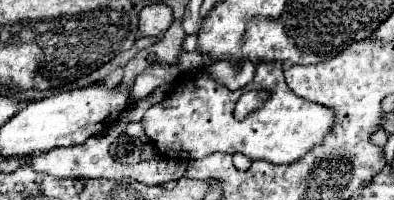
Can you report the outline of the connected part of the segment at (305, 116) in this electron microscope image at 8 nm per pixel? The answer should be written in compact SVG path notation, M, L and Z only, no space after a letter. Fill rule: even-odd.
M258 64L256 76L244 88L230 92L206 76L206 72L194 72L182 76L192 80L178 80L174 92L160 104L146 110L142 126L146 136L162 156L178 160L200 160L214 152L242 152L250 160L262 158L274 164L292 164L306 152L318 146L326 132L334 128L334 112L318 106L304 98L298 98L286 88L280 64ZM248 90L272 90L272 96L264 106L246 116L244 120L234 118L234 106L238 98Z

